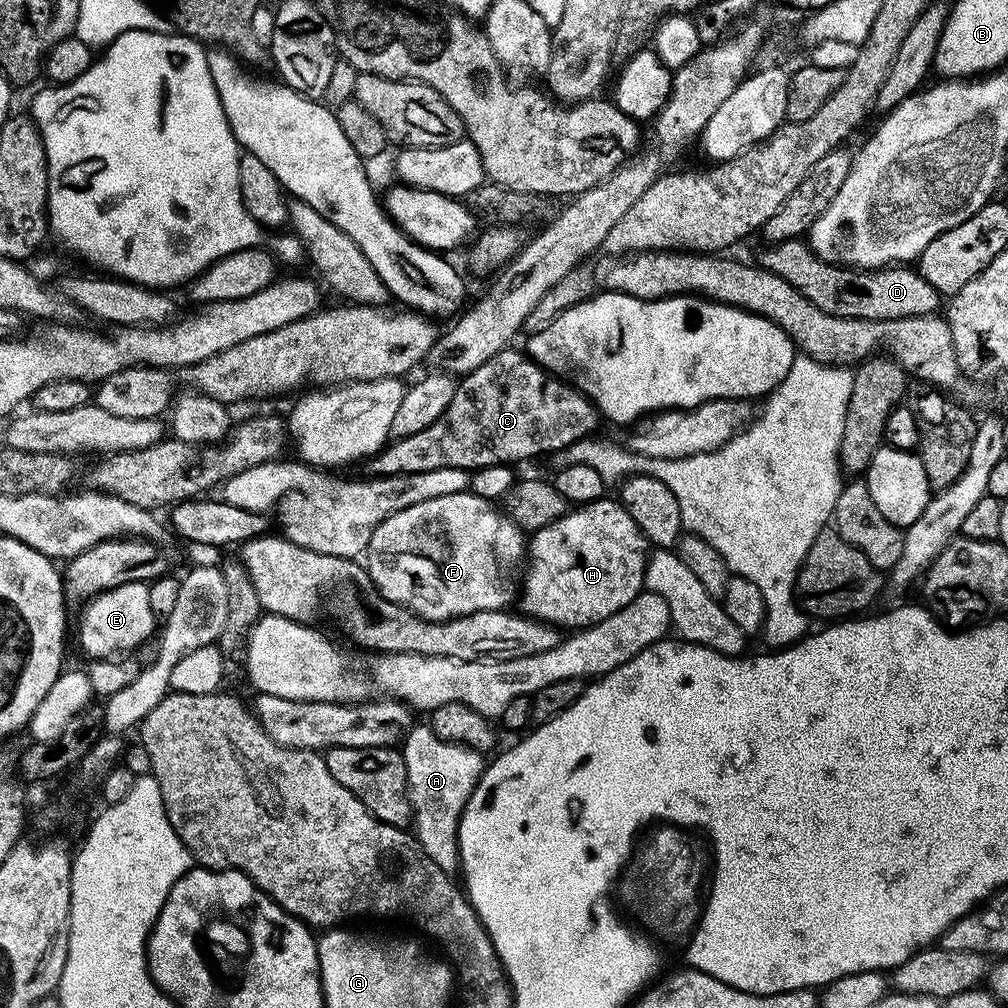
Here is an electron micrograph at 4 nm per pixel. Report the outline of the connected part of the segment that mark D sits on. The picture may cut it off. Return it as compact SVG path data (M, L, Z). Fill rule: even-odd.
M803 239L784 240L781 244L768 244L760 252L759 267L767 272L778 274L778 278L786 278L798 294L802 294L818 310L826 310L826 314L845 316L846 318L862 318L863 320L897 320L911 316L931 316L941 311L942 297L926 278L922 278L919 271L912 266L889 266L875 270L861 270L855 266L841 266L836 262L823 260L812 251L811 244Z

